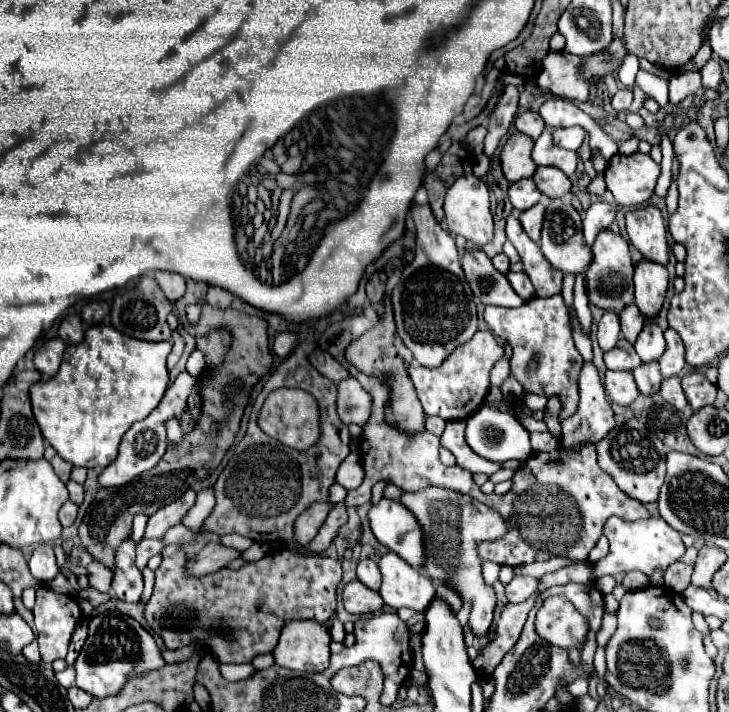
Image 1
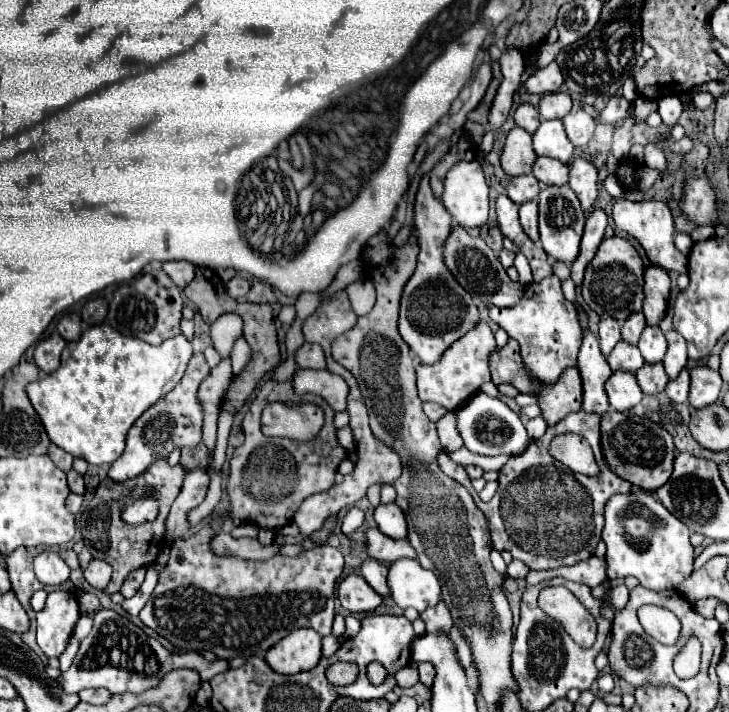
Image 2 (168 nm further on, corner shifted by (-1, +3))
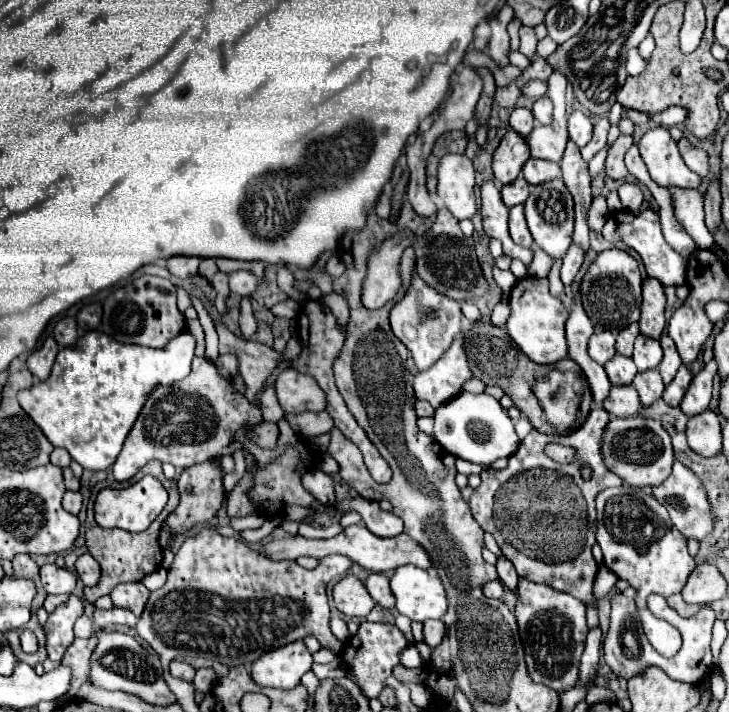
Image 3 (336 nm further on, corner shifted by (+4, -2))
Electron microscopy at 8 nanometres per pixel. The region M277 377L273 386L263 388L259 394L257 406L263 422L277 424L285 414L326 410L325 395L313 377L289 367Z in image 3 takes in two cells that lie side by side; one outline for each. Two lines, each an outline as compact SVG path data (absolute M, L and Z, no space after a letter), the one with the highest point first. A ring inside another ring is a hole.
M289 367L284 368L277 377L273 386L279 407L285 414L326 410L325 395L313 377Z
M274 386L265 387L261 390L257 406L260 406L263 422L277 424L285 418L284 410L279 407Z

